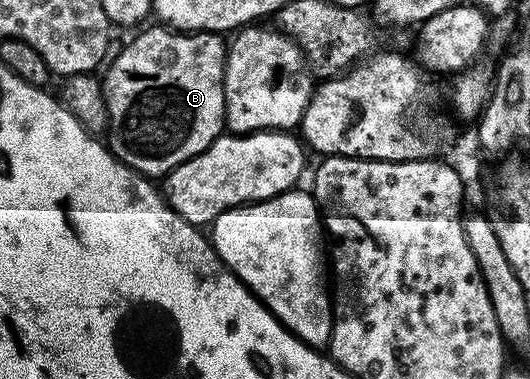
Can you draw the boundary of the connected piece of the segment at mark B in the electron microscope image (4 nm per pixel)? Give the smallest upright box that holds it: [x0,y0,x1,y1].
[102,26,225,178]

